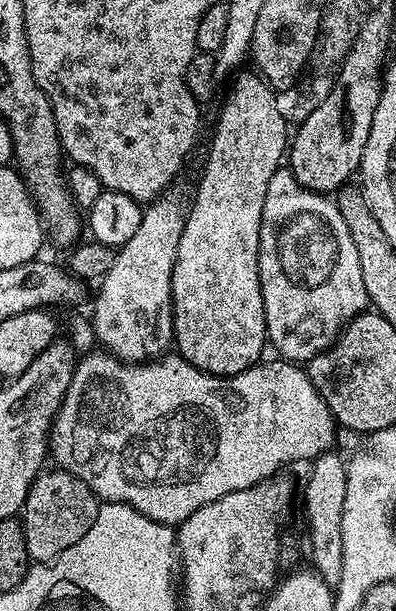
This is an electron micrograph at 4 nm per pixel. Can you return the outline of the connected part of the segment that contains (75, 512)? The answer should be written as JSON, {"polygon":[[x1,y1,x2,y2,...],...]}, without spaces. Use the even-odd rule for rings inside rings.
{"polygon":[[63,469,55,470,45,470,37,475,20,513,27,553,36,563,52,562,70,545,80,541,83,534,94,525,101,504,96,494,80,478]]}

